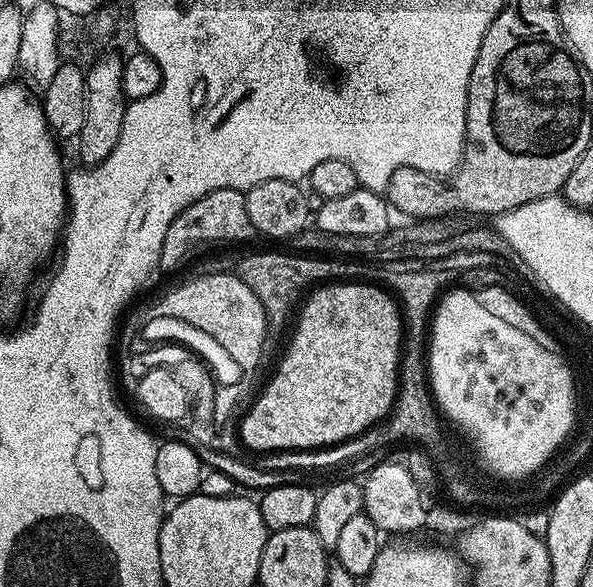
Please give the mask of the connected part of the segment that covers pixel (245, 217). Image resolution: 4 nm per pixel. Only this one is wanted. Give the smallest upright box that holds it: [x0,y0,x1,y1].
[159,189,253,271]

